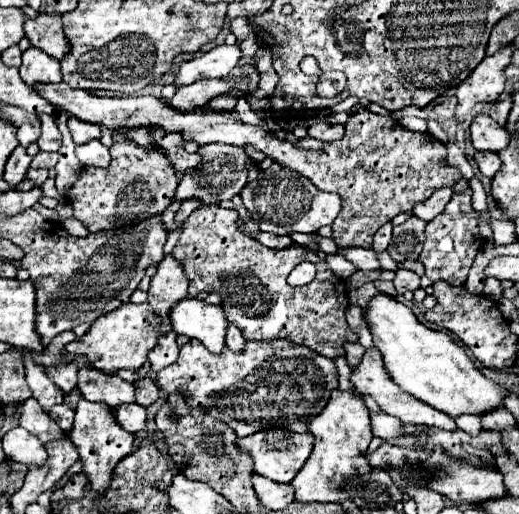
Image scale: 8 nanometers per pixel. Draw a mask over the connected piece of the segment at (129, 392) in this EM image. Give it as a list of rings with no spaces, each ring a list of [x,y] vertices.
[[[80,369],[78,371],[78,389],[88,401],[100,401],[108,407],[118,407],[122,403],[136,401],[136,387],[118,375],[102,375],[102,371]]]

